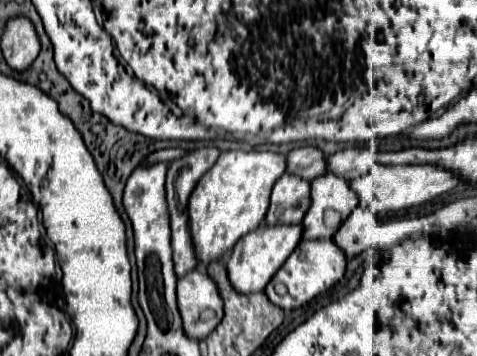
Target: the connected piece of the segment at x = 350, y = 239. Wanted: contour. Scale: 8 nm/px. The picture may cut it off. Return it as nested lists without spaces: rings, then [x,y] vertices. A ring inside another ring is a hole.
[[[358,205],[350,217],[342,223],[342,227],[336,231],[334,241],[336,245],[348,253],[348,257],[356,257],[370,249],[374,241],[374,233],[378,227],[378,219],[370,209],[364,209],[364,205]]]

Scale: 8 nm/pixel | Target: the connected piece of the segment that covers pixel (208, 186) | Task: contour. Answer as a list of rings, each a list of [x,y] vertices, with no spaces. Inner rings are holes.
[[[224,151],[214,167],[204,173],[188,203],[190,233],[202,265],[222,259],[242,235],[254,231],[264,221],[272,185],[284,171],[286,155],[272,151]]]

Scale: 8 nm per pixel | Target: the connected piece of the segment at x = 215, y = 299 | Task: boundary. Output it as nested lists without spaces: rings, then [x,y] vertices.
[[[202,269],[188,271],[178,279],[178,307],[186,335],[194,339],[206,339],[224,317],[216,283]]]

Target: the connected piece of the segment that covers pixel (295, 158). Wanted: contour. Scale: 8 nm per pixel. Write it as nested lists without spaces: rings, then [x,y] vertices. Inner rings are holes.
[[[314,145],[292,149],[288,153],[288,173],[298,175],[306,181],[312,181],[328,171],[326,161],[328,161],[328,155]]]

